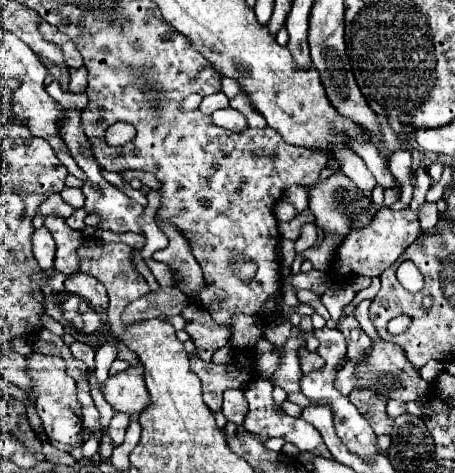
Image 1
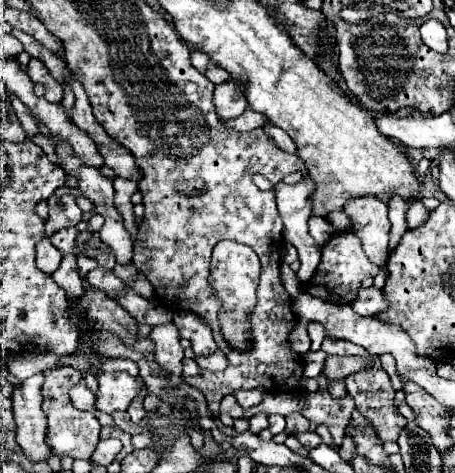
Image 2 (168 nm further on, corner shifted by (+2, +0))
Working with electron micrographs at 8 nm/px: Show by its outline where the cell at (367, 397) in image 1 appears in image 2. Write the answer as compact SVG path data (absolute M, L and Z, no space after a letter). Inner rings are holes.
M372 356L372 366L370 368L364 368L362 372L350 374L344 382L346 382L346 390L348 390L350 398L356 402L356 410L372 424L372 428L376 430L380 440L396 442L400 430L406 426L406 418L394 406L394 388L392 388L392 382L390 382L388 374L380 366L380 360L376 356Z

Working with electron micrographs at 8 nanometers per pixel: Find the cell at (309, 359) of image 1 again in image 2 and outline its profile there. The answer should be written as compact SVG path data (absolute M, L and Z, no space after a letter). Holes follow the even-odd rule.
M328 356L322 374L330 380L340 380L346 378L348 374L354 374L362 368L370 366L370 356L362 358L362 356Z

